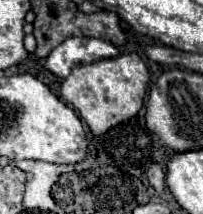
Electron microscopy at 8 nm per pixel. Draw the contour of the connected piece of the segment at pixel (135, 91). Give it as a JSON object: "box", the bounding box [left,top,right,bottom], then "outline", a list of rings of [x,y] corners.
{"box":[61,53,149,137],"outline":[[[123,53],[113,59],[101,59],[73,69],[61,85],[61,97],[73,105],[79,117],[89,125],[91,133],[99,137],[141,111],[149,79],[149,69],[141,57],[137,53]]]}

